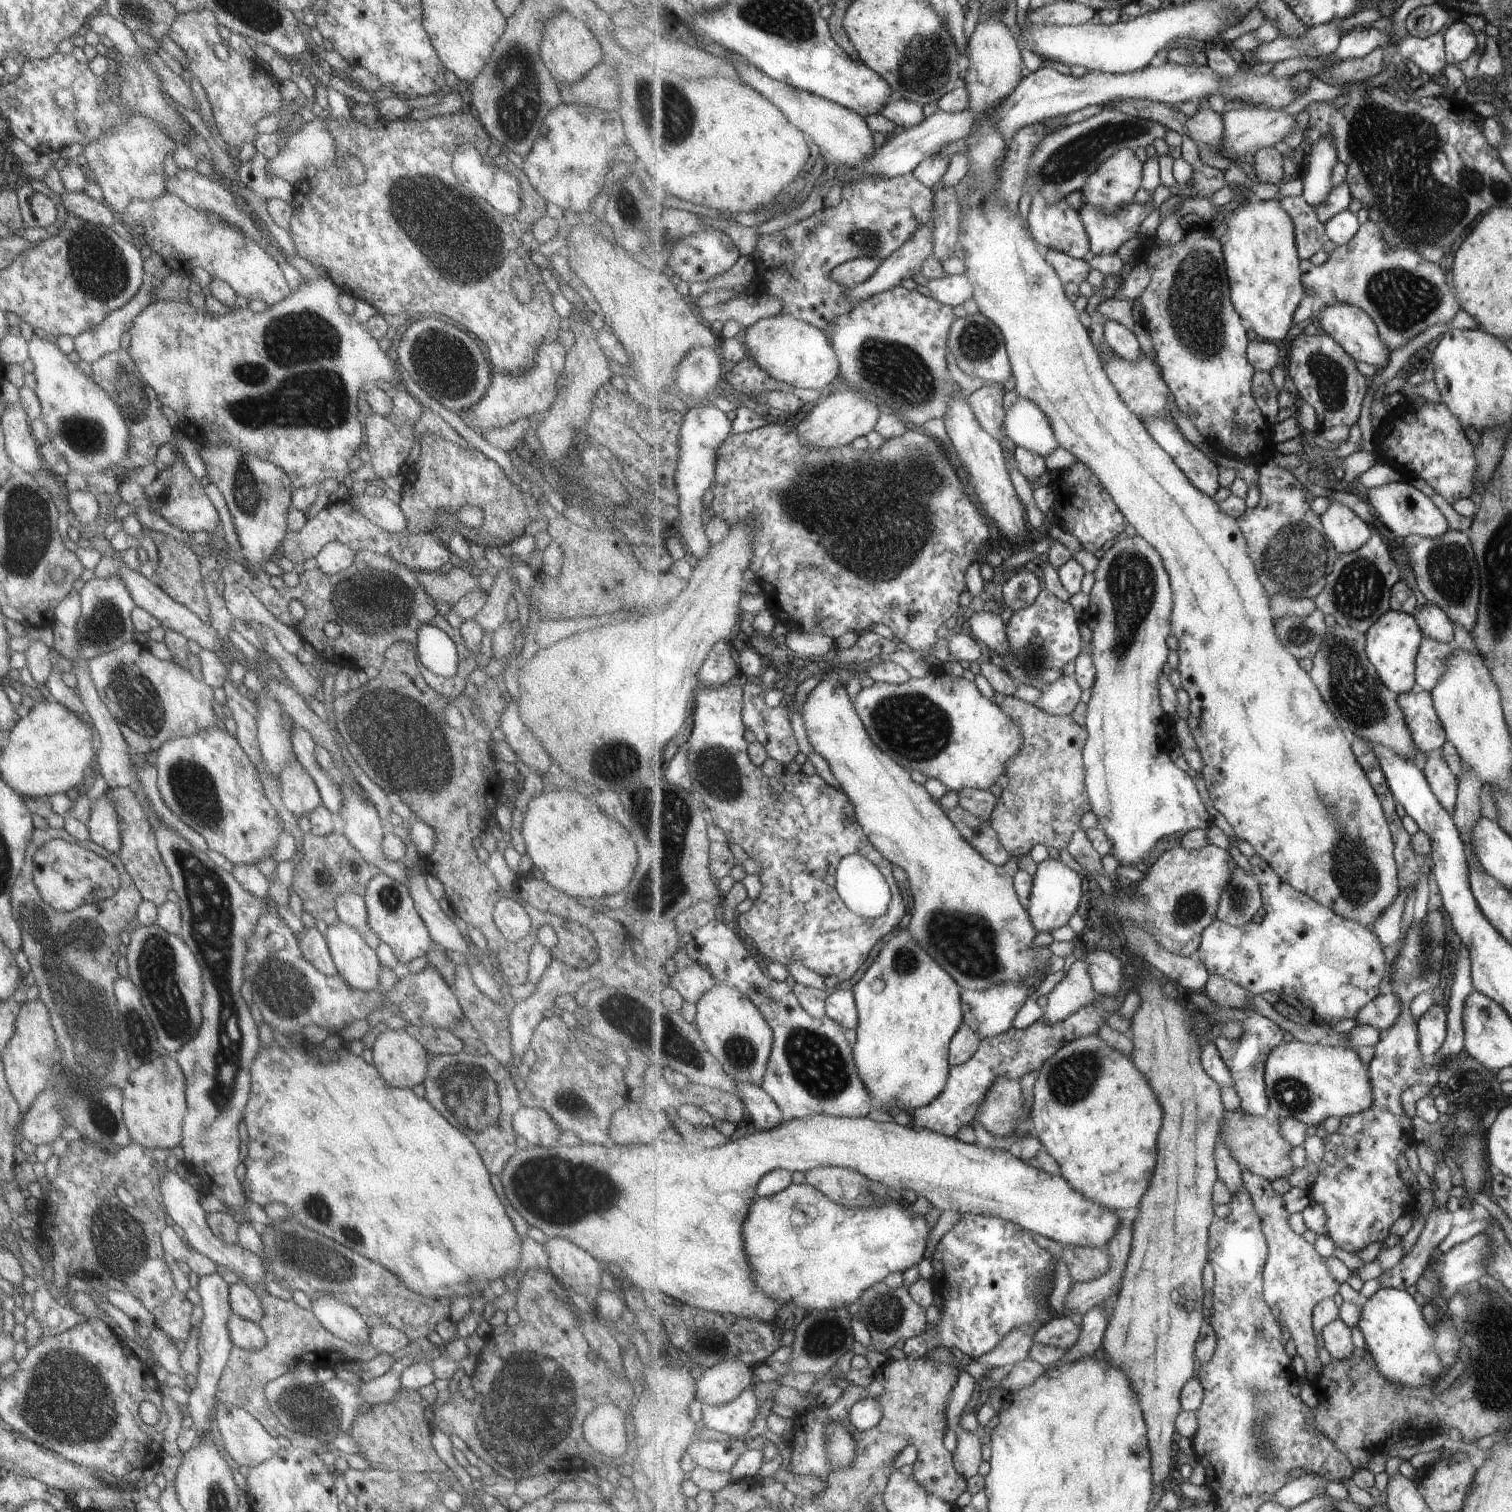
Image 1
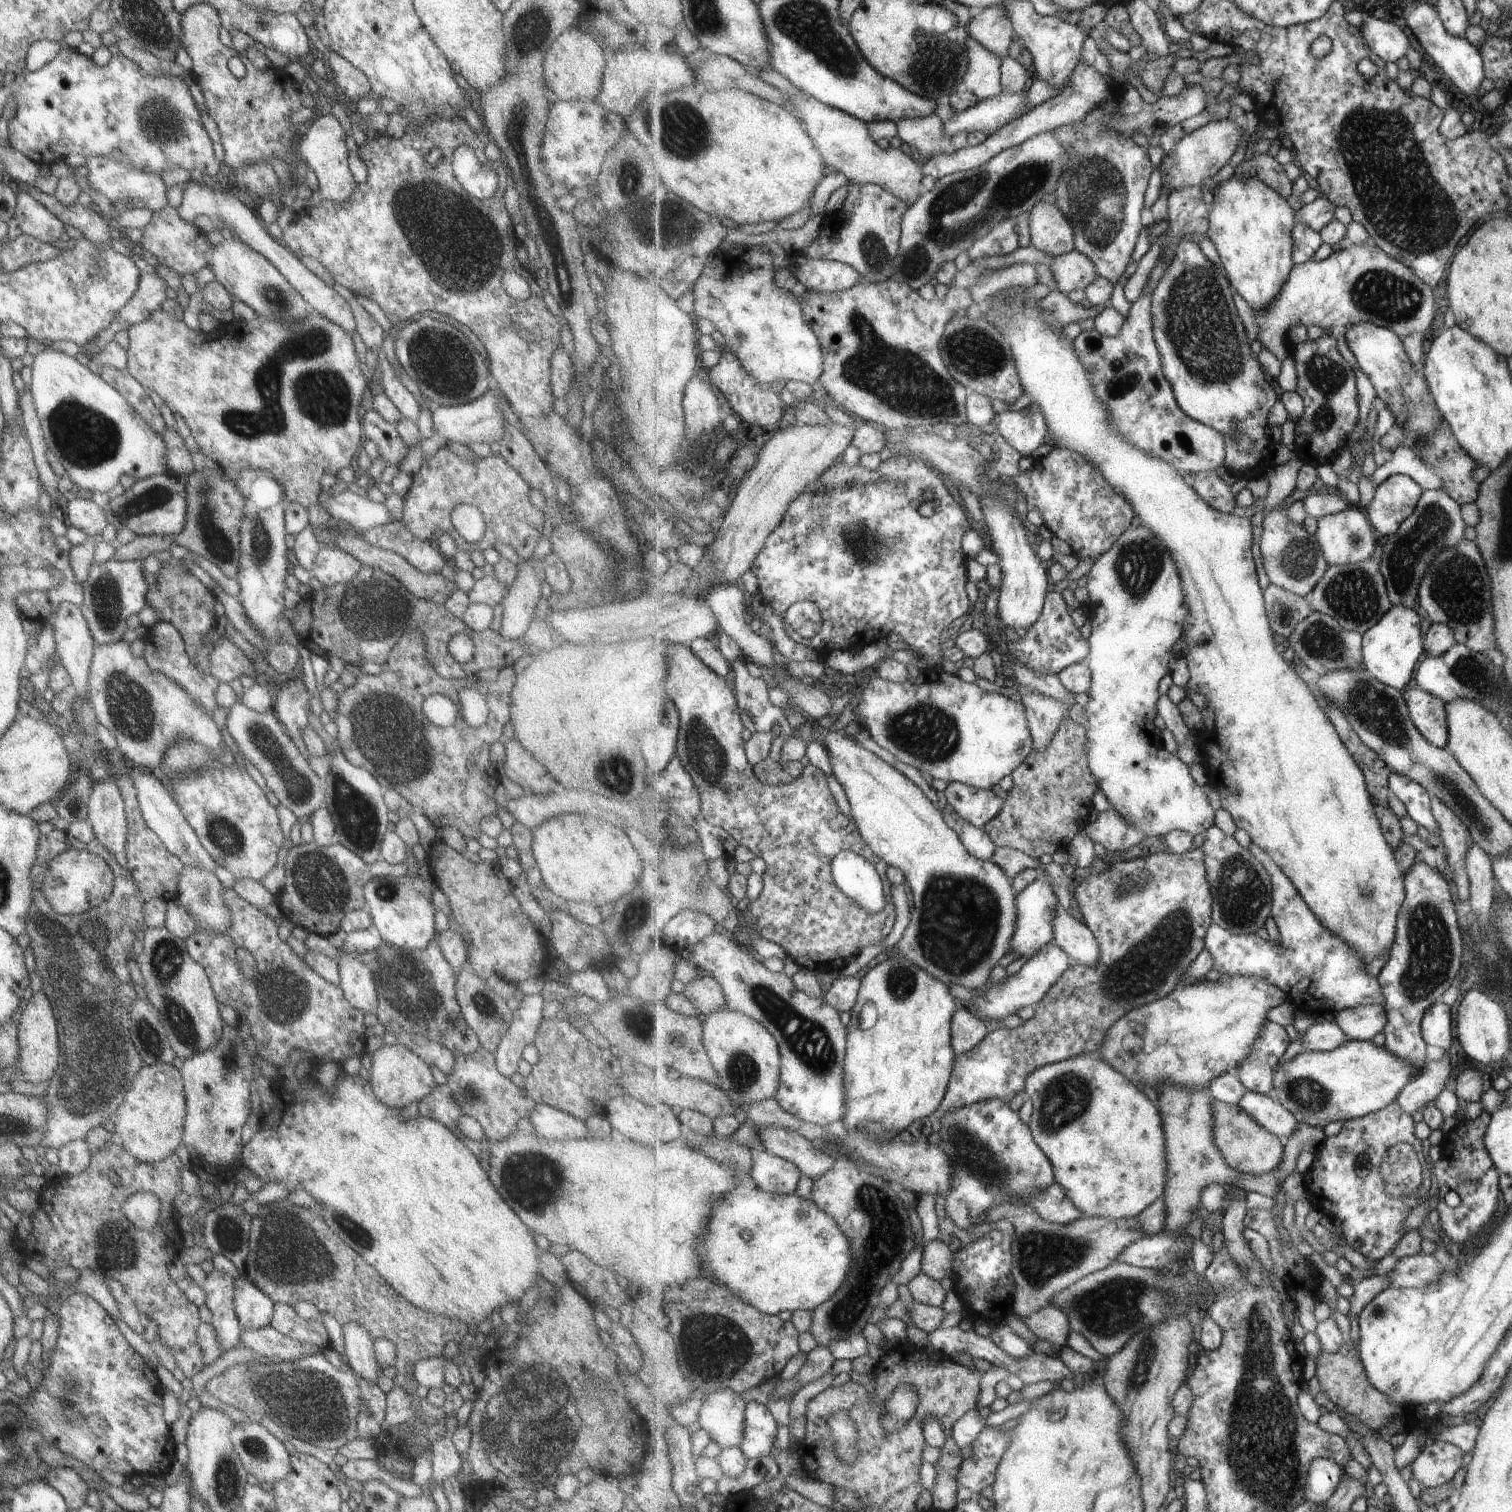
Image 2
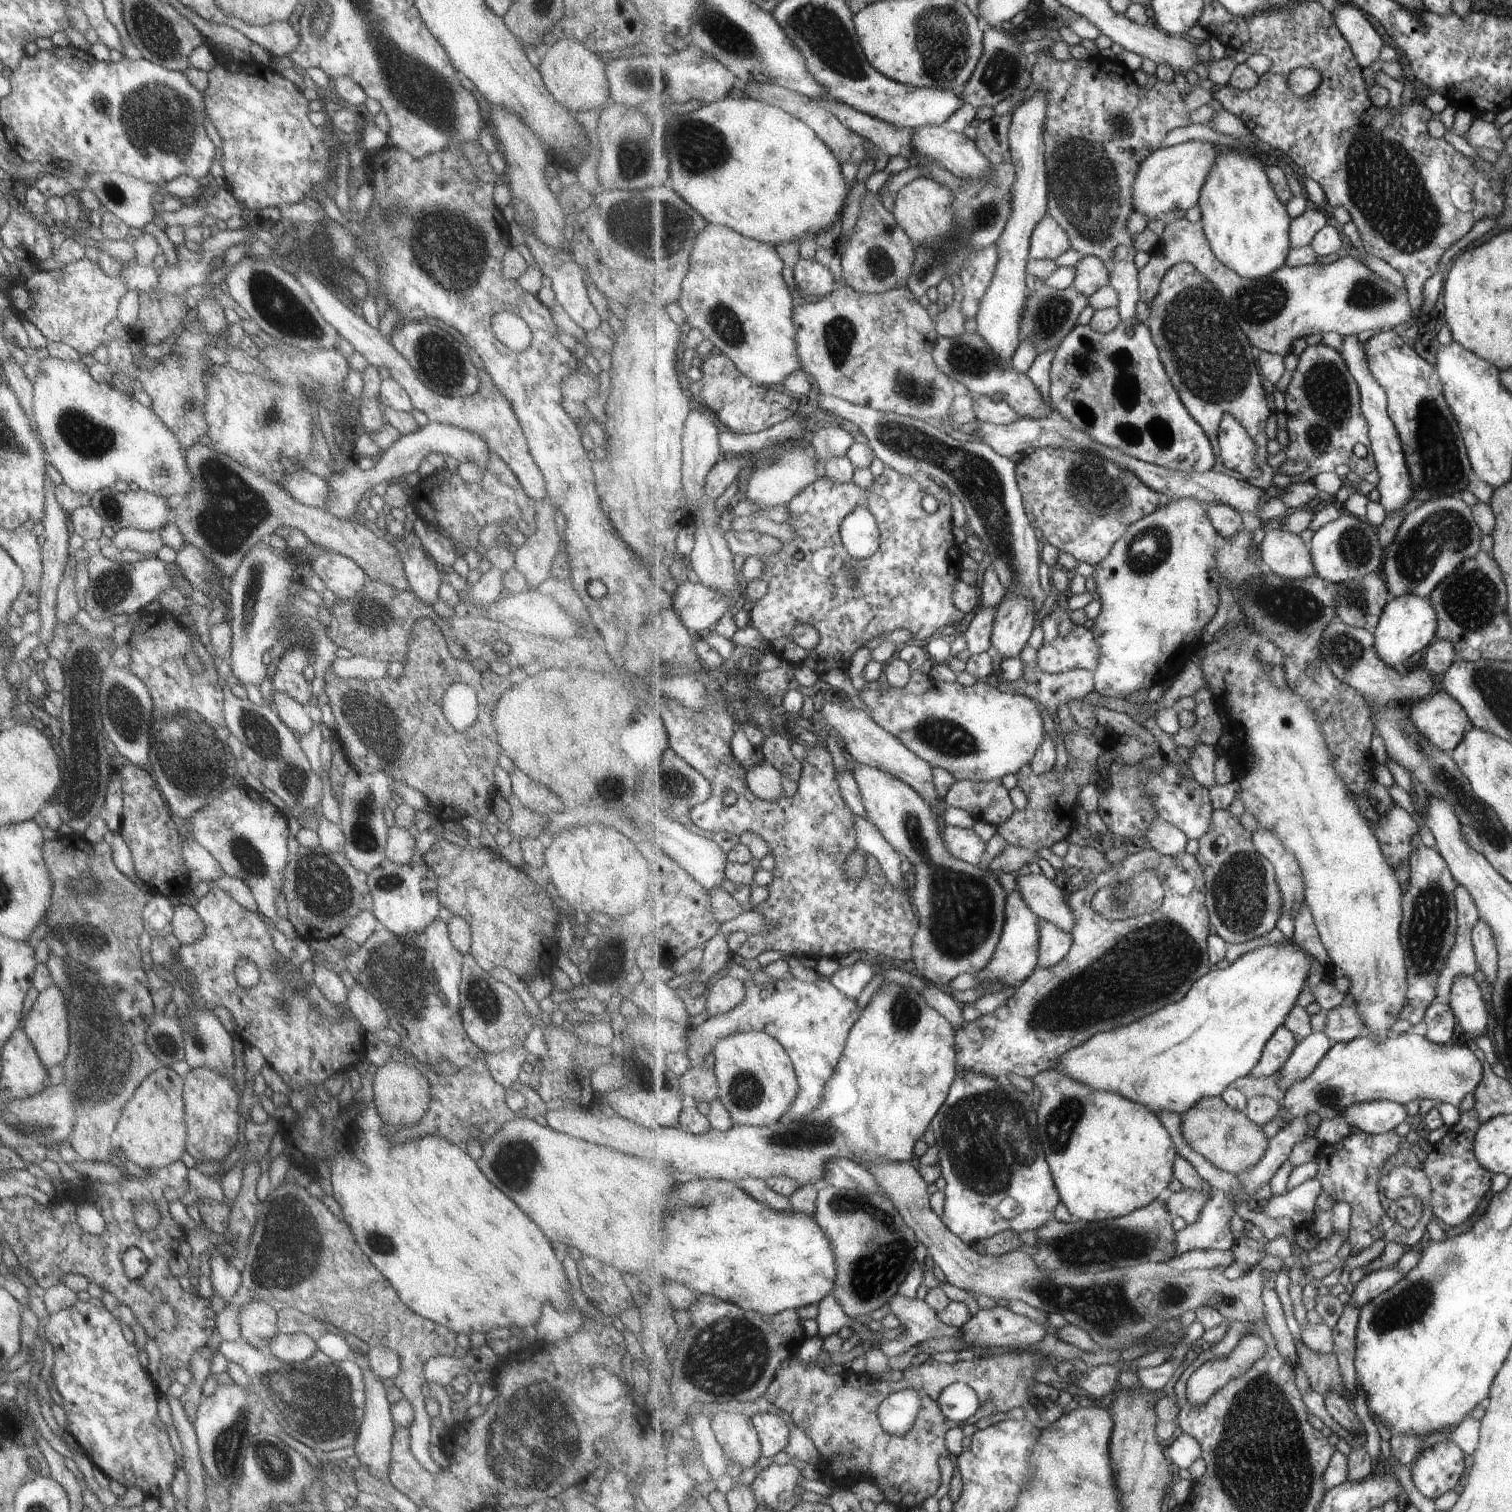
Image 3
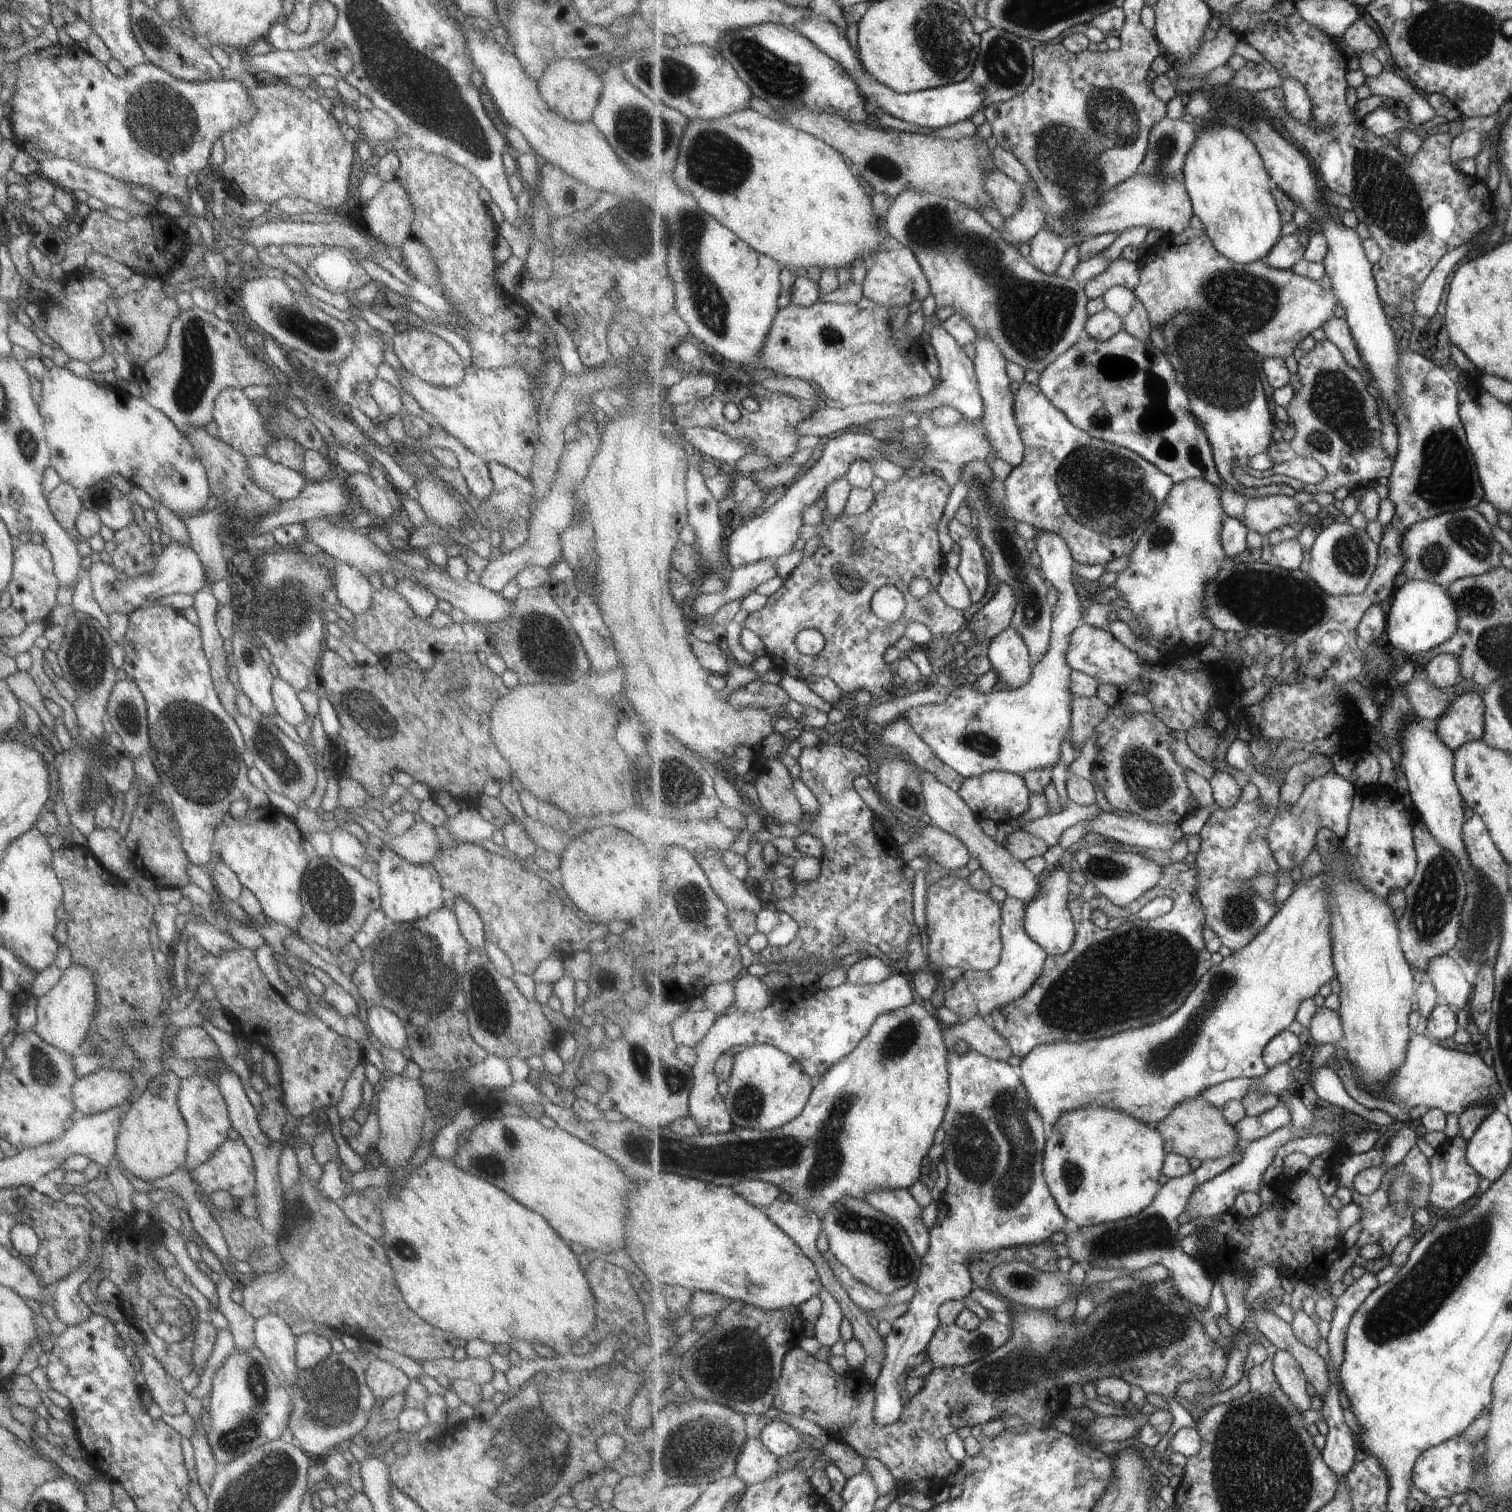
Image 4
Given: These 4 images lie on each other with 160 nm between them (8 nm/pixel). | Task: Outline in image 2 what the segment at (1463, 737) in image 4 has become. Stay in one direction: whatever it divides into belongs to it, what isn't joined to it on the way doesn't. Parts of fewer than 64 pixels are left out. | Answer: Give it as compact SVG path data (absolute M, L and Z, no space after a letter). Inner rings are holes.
M1407 689L1403 696L1421 734L1435 746L1448 746L1448 704L1437 695L1421 689Z

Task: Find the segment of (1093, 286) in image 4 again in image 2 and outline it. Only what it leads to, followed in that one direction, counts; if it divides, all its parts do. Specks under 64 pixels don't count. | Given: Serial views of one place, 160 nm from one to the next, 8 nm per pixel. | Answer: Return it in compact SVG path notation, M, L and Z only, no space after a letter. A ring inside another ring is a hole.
M1077 250L1054 256L1049 268L1056 280L1056 287L1066 294L1073 290L1085 292L1099 276L1095 263Z

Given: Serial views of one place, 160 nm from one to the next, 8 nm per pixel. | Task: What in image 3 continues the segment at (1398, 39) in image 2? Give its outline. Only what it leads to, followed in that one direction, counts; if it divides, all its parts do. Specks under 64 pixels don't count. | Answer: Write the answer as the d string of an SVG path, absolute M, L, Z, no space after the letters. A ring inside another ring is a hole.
M1337 4L1338 7L1332 12L1337 28L1340 28L1341 34L1348 39L1360 66L1371 66L1383 50L1383 38L1355 4Z

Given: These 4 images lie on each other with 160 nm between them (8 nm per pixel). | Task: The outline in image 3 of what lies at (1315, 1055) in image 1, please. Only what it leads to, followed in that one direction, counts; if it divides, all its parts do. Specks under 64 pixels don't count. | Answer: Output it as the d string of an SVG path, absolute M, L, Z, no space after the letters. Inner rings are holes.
M1406 1032L1395 1034L1382 1043L1359 1036L1349 1042L1334 1044L1310 1077L1285 1092L1277 1116L1260 1128L1271 1139L1287 1116L1295 1118L1315 1112L1322 1120L1332 1119L1341 1116L1342 1110L1349 1105L1377 1099L1405 1105L1417 1098L1426 1098L1461 1108L1468 1094L1475 1092L1483 1080L1483 1059L1469 1042L1442 1045L1431 1042L1426 1035Z

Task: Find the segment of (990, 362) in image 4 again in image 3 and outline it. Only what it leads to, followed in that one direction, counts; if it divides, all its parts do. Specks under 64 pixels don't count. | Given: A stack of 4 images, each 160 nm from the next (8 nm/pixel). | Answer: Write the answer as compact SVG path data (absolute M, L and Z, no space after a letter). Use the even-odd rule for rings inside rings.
M1045 93L1036 94L1029 102L1017 109L1012 116L1008 137L1015 165L1016 179L1012 188L1012 211L1001 238L997 240L999 262L996 271L983 297L976 316L977 332L1001 359L1009 363L1015 356L1020 338L1022 308L1030 294L1027 288L1027 262L1030 259L1032 236L1037 225L1049 215L1049 181L1045 160L1045 139L1043 127L1047 118L1048 100Z

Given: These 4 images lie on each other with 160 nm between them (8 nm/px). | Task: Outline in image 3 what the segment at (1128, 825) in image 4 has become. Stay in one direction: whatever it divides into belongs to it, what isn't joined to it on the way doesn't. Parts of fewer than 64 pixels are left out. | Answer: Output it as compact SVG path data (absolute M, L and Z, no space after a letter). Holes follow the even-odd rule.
M1155 817L1139 845L1153 848L1164 855L1176 857L1185 853L1189 839L1187 833L1177 825L1164 818Z

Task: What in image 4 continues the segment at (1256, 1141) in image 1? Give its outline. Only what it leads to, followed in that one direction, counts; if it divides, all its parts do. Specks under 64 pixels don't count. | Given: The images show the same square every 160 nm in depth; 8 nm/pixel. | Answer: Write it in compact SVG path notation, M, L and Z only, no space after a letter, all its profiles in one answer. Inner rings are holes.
M1197 1096L1178 1104L1155 1128L1163 1135L1167 1153L1177 1153L1188 1159L1198 1158L1205 1162L1233 1154L1241 1146L1243 1141L1238 1137L1234 1126L1225 1120L1222 1109L1216 1109L1203 1097Z

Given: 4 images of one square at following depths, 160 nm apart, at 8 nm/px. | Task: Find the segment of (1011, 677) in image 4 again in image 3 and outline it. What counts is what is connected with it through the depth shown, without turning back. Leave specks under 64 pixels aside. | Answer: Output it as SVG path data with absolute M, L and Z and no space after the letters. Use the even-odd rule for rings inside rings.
M1006 592L999 606L992 646L1005 659L1019 657L1038 623L1034 605L1023 595Z

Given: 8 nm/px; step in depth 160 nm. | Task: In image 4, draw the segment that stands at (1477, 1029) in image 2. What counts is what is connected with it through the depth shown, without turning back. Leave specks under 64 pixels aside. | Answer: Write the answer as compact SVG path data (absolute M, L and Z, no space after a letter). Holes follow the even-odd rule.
M1448 954L1433 957L1425 972L1426 980L1431 980L1441 996L1453 1010L1463 1009L1468 1012L1467 1002L1472 997L1471 984L1463 974L1462 965Z

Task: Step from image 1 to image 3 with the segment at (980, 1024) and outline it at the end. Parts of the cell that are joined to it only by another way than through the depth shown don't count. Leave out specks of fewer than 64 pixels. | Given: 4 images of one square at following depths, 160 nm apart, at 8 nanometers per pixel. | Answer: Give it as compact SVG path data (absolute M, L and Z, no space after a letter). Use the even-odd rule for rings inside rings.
M1040 920L1040 964L1050 967L1064 959L1072 949L1074 938L1070 932L1061 930L1056 924Z

